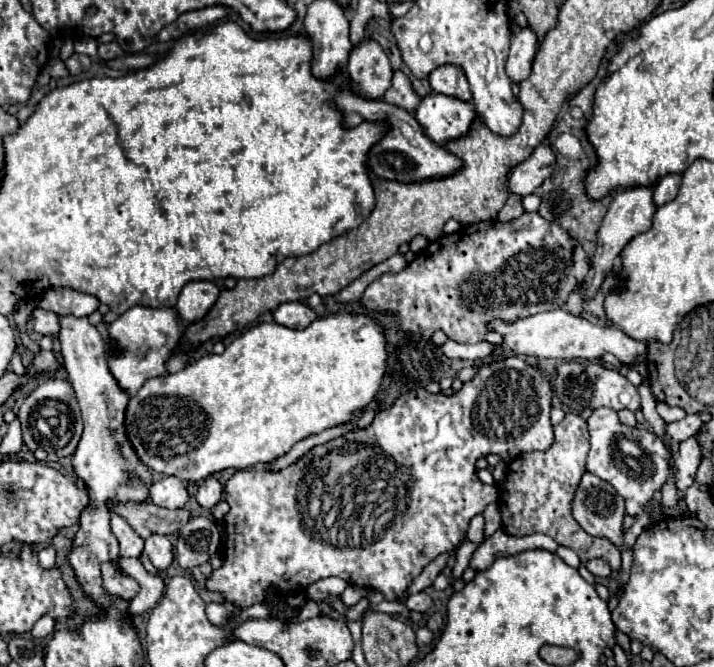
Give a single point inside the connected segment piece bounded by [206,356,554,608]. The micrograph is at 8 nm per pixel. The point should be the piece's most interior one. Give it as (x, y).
(420, 490)

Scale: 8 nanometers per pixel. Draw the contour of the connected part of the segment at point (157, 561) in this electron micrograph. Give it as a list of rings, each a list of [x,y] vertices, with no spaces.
[[[154,534],[150,538],[146,538],[146,544],[144,544],[144,554],[150,558],[150,562],[158,568],[158,570],[166,570],[170,564],[172,564],[172,544],[166,536],[160,536],[160,534]]]

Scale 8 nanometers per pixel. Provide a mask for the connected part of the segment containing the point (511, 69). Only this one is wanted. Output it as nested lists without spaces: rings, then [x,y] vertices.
[[[530,26],[522,28],[512,38],[510,52],[506,58],[506,74],[514,84],[518,84],[530,76],[532,60],[536,56],[536,42],[538,42],[538,38]]]

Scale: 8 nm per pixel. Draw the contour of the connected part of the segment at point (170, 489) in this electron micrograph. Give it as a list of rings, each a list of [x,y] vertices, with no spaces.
[[[176,476],[160,478],[150,488],[150,502],[164,506],[164,508],[182,508],[188,502],[190,494],[186,490],[186,484]]]

